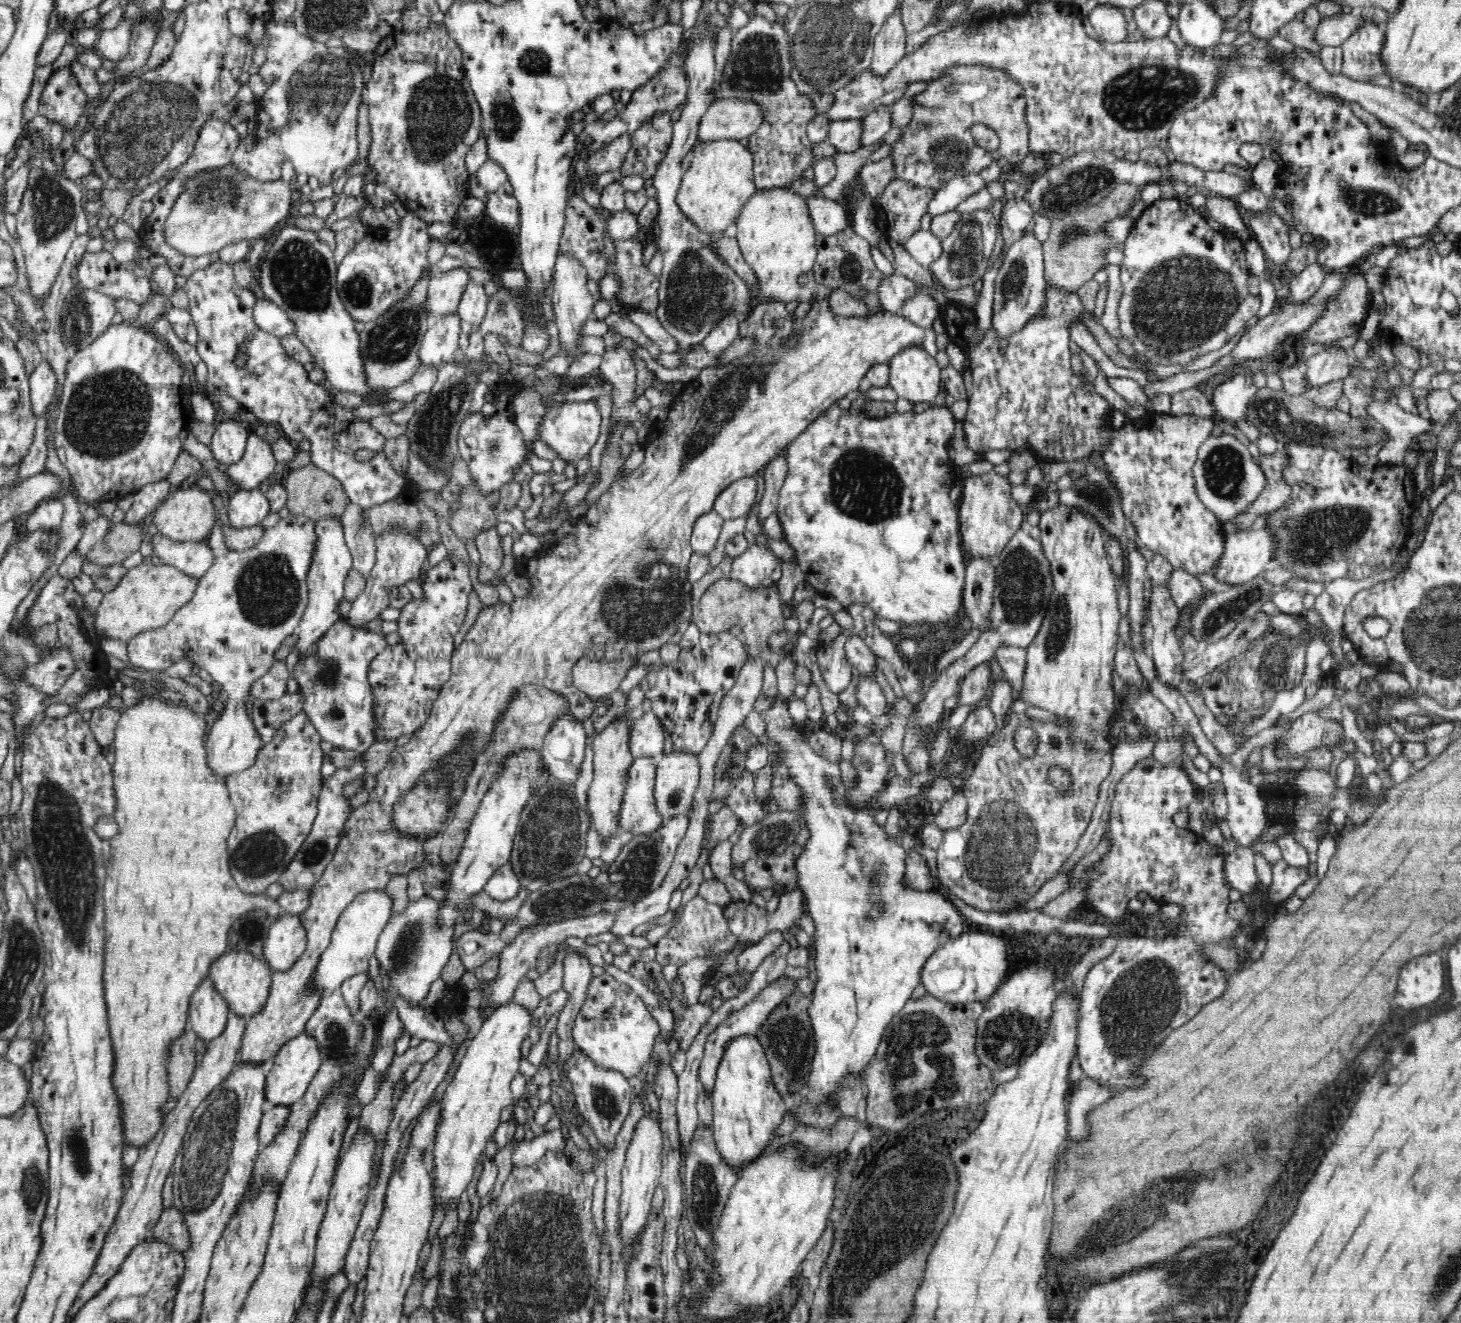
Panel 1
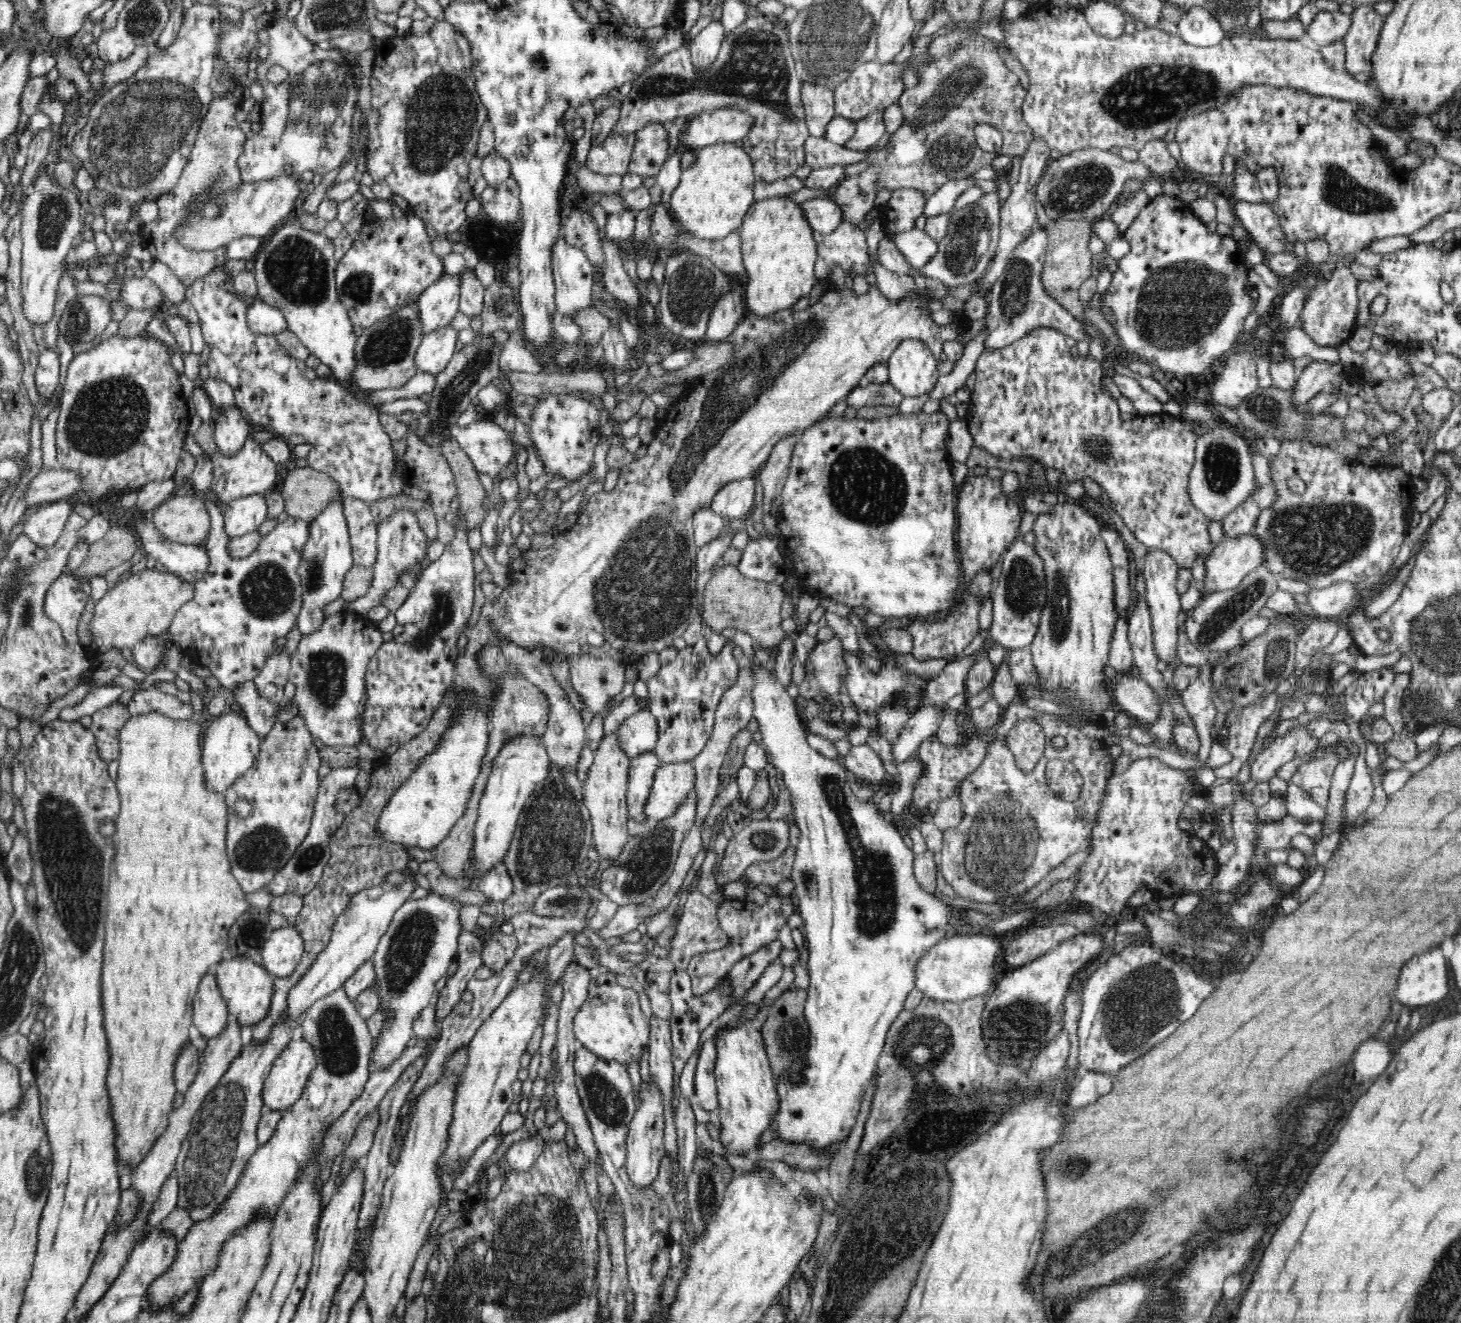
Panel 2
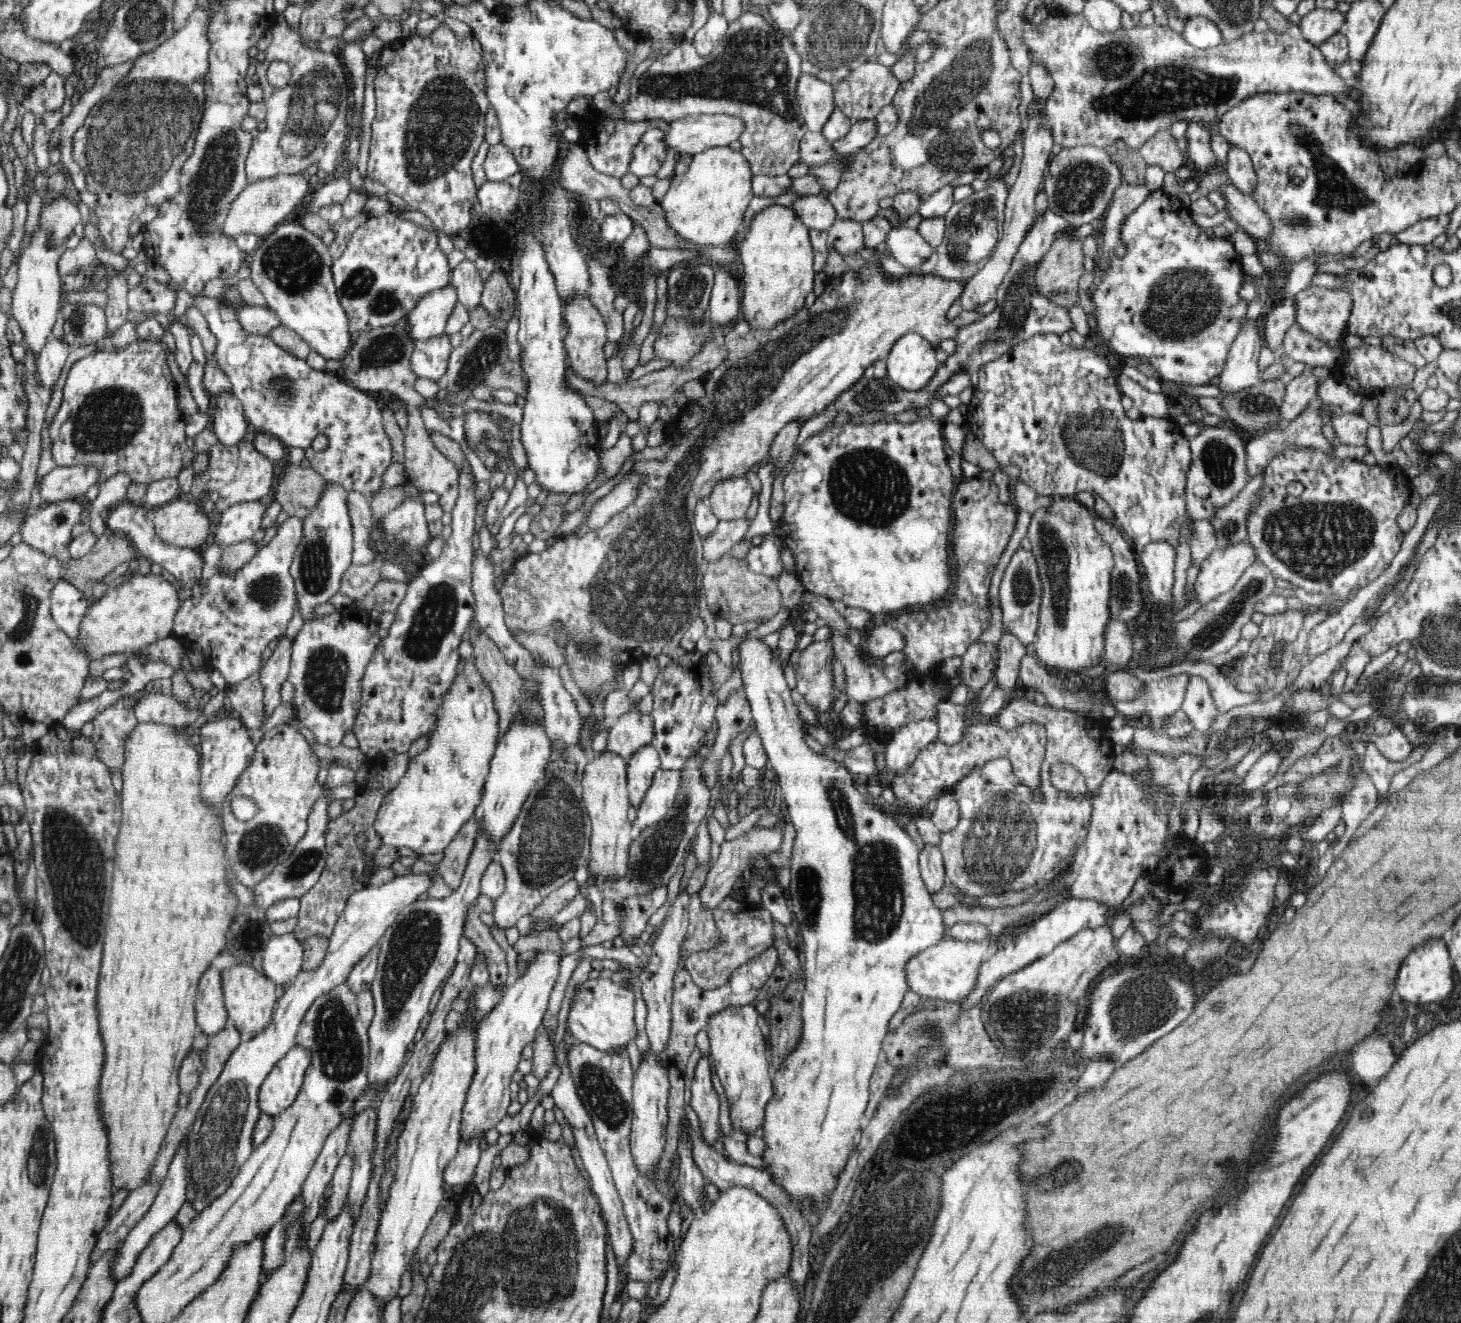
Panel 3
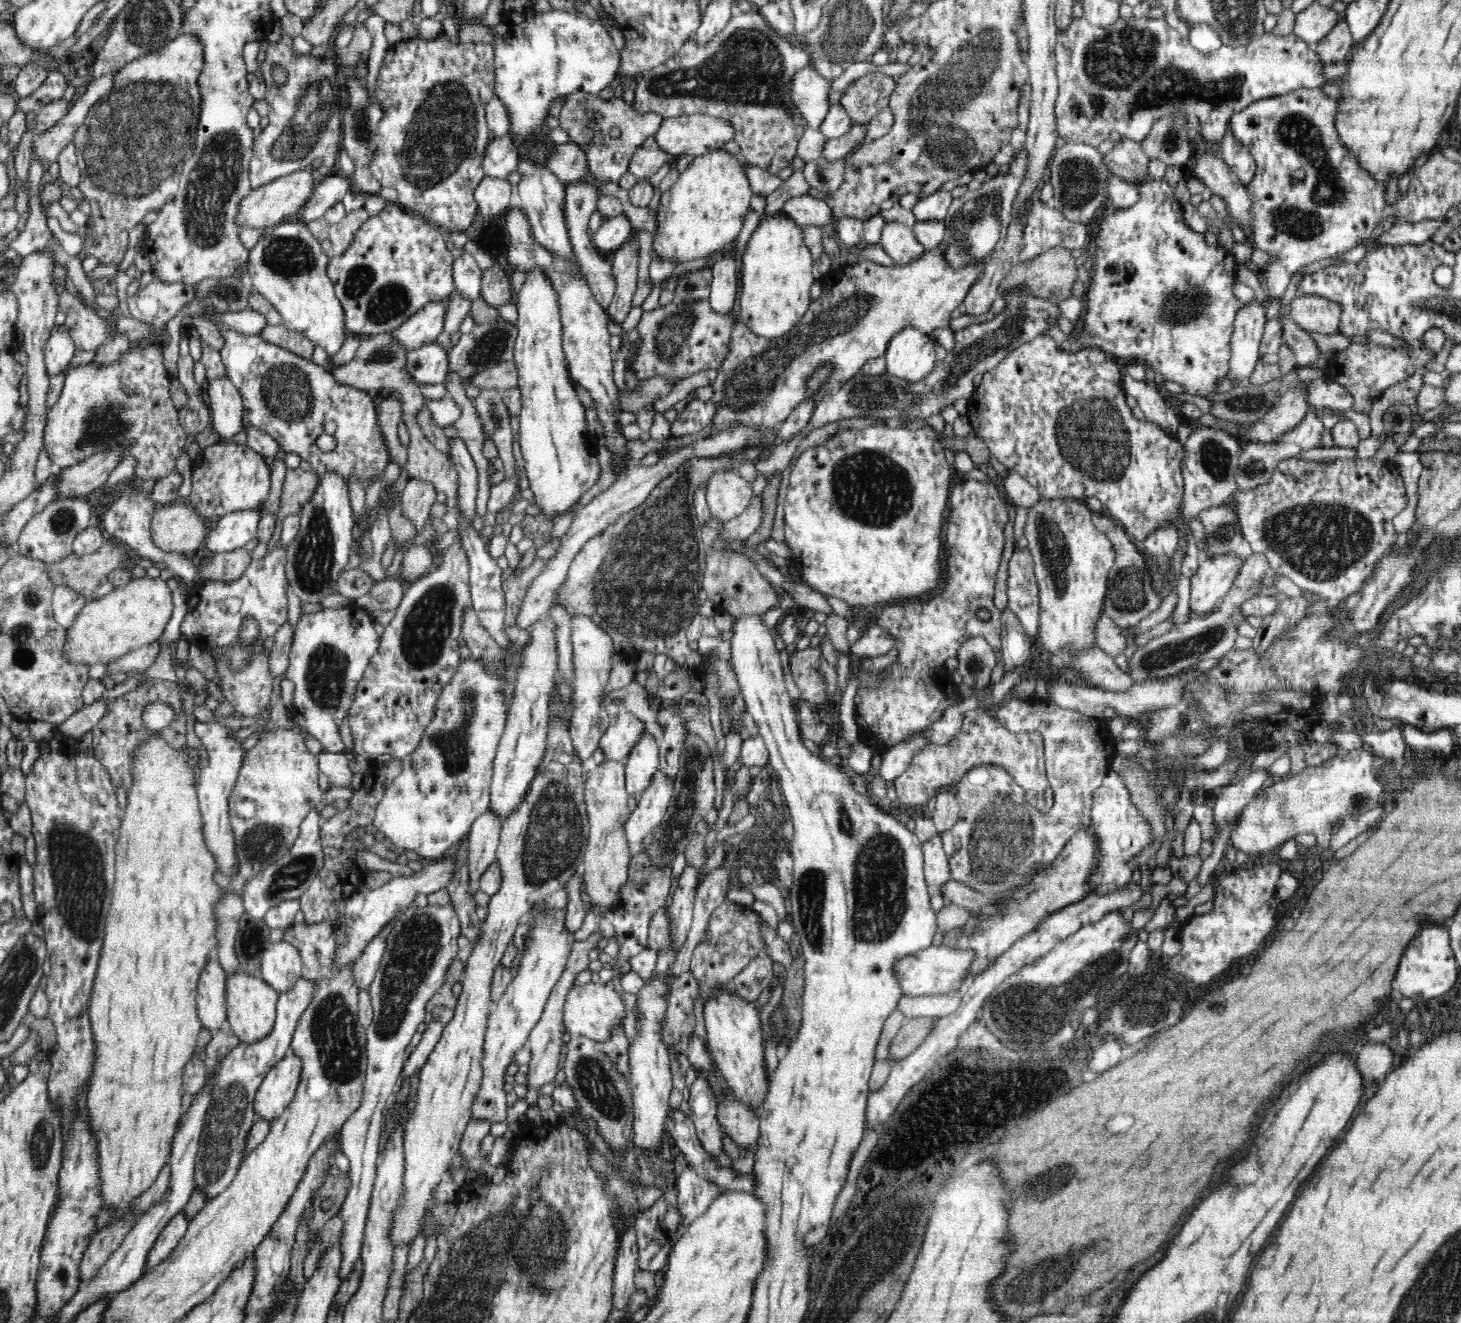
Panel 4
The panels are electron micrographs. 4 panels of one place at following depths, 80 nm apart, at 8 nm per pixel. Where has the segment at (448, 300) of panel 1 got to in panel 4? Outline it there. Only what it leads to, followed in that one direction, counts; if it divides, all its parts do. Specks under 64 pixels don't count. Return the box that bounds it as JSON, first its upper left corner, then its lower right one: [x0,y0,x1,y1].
[392,300,448,351]

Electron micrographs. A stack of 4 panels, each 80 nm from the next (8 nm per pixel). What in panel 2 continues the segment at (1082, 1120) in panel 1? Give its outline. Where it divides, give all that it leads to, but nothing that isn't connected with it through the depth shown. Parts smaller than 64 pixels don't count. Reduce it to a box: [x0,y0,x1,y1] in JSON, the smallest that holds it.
[1066,1072,1115,1110]

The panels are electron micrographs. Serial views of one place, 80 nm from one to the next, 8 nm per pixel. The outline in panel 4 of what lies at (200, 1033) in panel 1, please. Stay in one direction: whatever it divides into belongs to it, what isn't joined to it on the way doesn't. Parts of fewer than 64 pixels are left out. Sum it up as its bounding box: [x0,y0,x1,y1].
[196,954,227,1032]

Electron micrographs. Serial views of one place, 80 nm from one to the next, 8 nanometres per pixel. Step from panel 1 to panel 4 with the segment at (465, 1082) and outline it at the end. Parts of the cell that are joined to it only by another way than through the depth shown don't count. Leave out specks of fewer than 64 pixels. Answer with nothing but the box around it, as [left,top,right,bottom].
[471,909,574,1122]

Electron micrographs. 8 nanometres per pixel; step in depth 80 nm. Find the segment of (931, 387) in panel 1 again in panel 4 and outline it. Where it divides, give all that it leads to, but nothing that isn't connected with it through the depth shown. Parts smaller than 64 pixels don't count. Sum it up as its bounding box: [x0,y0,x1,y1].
[886,328,937,382]

